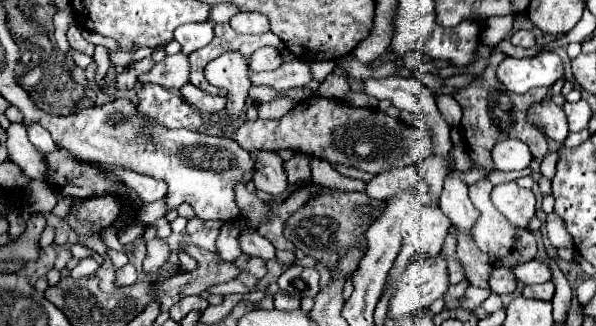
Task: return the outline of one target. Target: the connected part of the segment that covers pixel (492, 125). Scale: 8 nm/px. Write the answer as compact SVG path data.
M492 51L490 59L488 59L488 67L476 75L476 79L466 85L466 87L460 87L452 93L452 97L460 103L464 115L462 115L462 129L464 129L464 137L466 137L466 143L468 143L468 153L472 157L472 161L478 165L478 169L474 171L468 171L468 173L460 173L456 171L454 175L460 177L466 185L478 181L478 179L484 179L486 177L486 171L492 169L492 157L490 157L490 149L498 143L496 137L506 137L506 139L520 139L524 141L531 148L531 152L534 158L543 159L548 151L547 138L542 135L534 125L528 125L528 117L526 117L526 111L532 103L540 103L546 99L546 93L548 89L530 89L528 93L524 95L512 95L510 91L502 89L502 85L498 85L494 73L496 73L496 65L502 61L502 53L500 51Z

